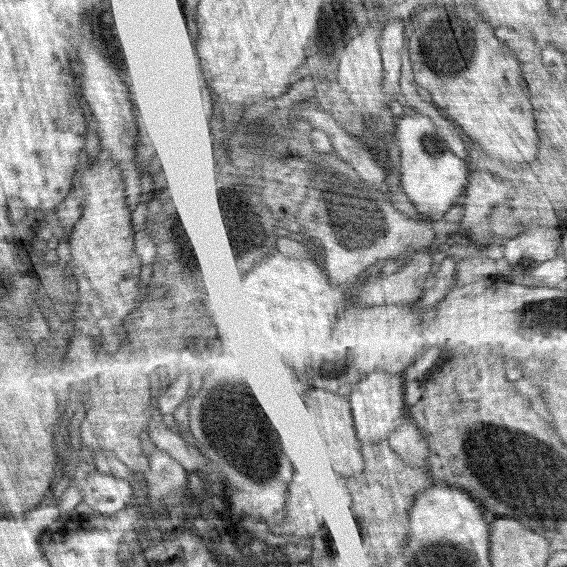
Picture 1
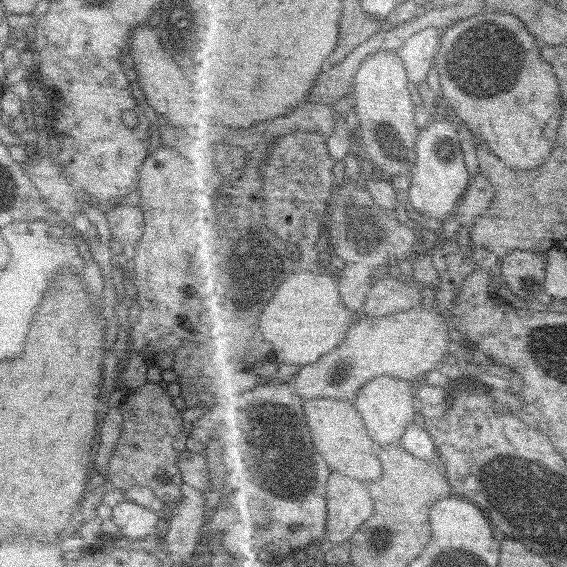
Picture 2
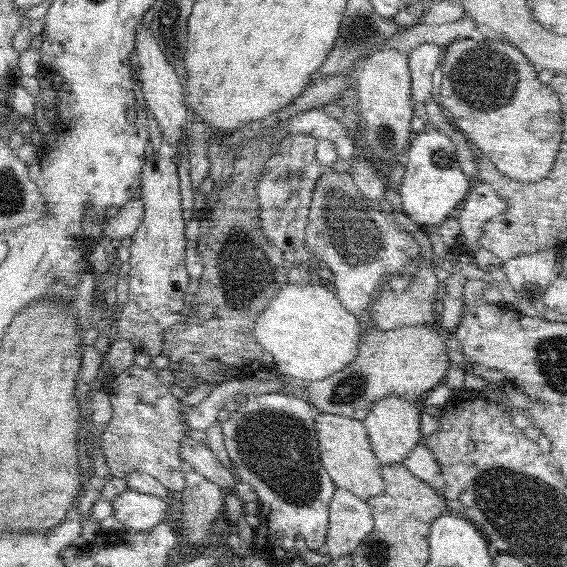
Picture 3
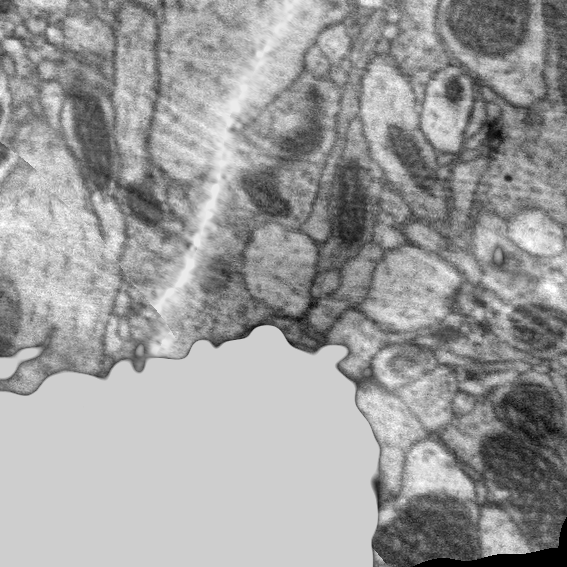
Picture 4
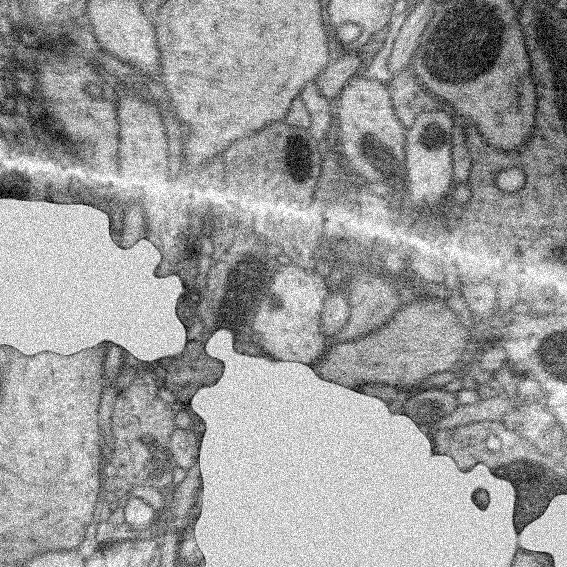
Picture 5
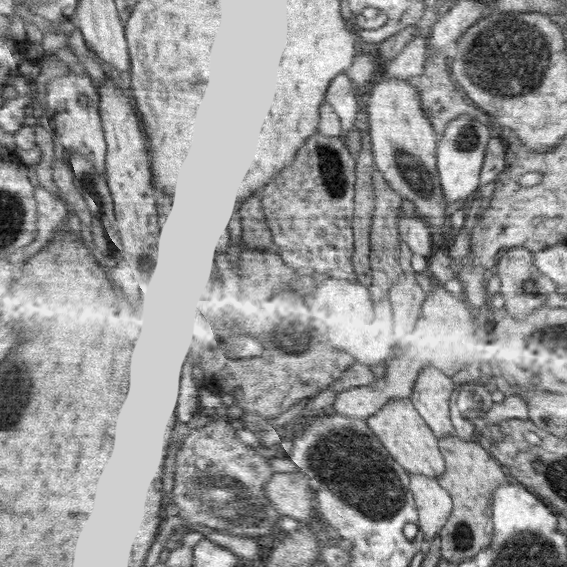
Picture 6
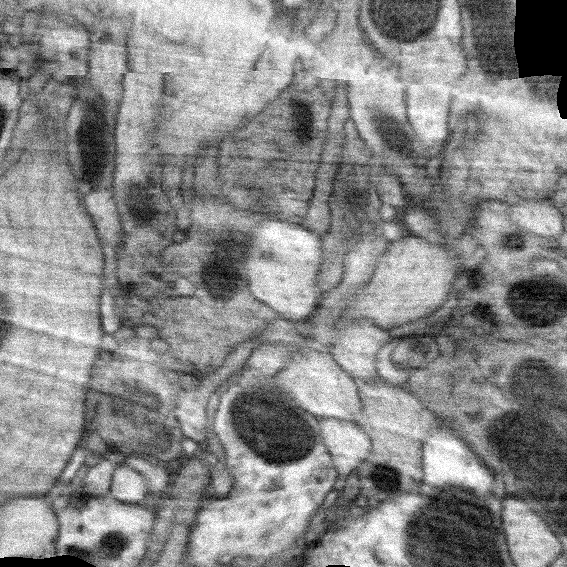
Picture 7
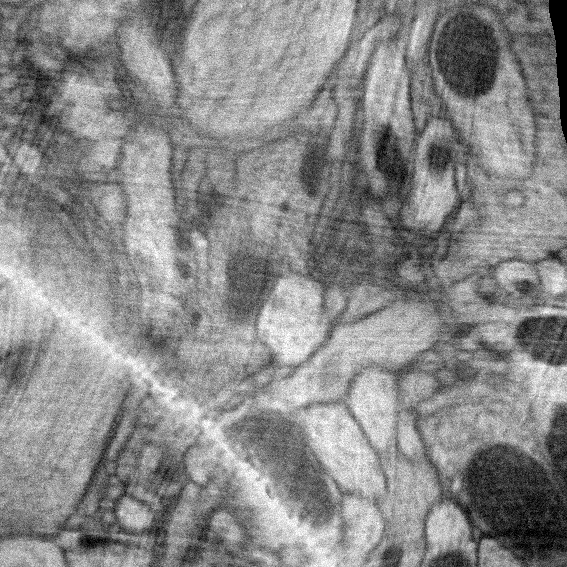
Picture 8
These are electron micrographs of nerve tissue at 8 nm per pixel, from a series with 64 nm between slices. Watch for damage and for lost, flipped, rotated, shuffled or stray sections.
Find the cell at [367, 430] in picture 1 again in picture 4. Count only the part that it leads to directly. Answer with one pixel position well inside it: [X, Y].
[353, 342]

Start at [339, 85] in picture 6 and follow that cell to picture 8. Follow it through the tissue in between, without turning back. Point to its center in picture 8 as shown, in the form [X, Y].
[348, 117]

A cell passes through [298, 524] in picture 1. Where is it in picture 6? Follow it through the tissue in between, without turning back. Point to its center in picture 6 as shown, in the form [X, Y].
[433, 505]

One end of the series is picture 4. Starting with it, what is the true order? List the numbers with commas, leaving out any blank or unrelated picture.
4, 7, 6, 5, 8, 2, 3, 1

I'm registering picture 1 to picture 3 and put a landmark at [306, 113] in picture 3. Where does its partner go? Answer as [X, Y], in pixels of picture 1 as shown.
[300, 103]

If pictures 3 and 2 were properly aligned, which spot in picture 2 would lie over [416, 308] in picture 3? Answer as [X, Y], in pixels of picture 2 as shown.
[413, 296]

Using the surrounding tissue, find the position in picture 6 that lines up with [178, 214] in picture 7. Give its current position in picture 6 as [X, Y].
[226, 281]

